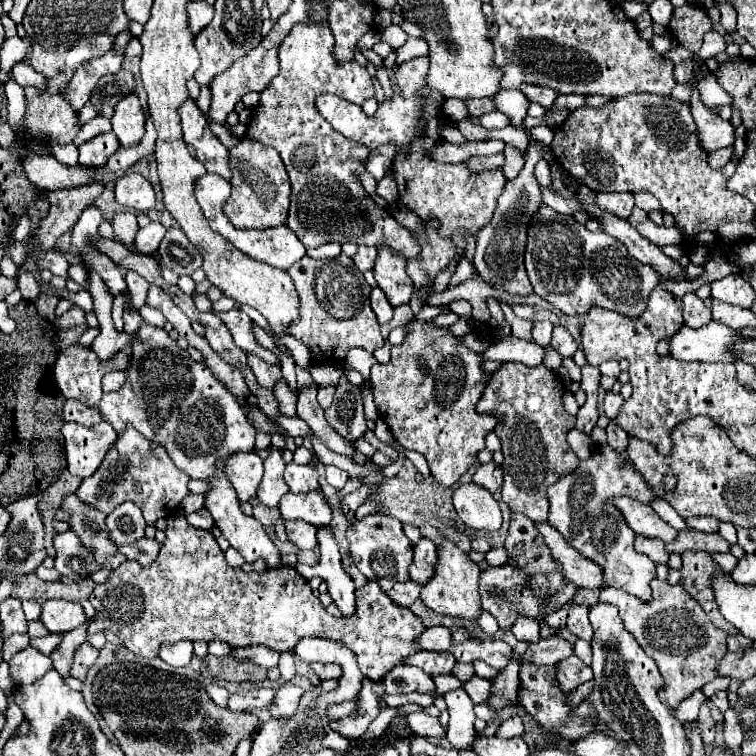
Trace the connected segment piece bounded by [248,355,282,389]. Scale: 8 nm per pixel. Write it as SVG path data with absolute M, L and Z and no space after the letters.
M248 355L248 365L252 367L258 385L264 387L264 389L272 389L274 383L282 377L280 367L268 365L268 363L264 363L260 357L256 357L256 355Z

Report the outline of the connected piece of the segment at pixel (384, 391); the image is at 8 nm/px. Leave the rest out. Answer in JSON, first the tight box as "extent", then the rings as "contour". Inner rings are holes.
{"extent":[372,321,498,487],"contour":[[[414,321],[406,327],[408,337],[402,345],[392,347],[390,363],[372,365],[374,403],[396,441],[422,453],[434,479],[450,487],[476,461],[476,453],[484,449],[484,437],[498,423],[496,417],[480,415],[474,409],[490,373],[482,373],[482,357],[462,347],[448,327],[436,327],[430,321]]]}

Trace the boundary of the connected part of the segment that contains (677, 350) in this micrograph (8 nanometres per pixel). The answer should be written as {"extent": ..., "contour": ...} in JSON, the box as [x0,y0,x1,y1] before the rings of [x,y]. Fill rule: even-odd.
{"extent":[670,321,748,363],"contour":[[[710,321],[700,329],[682,327],[670,339],[670,353],[682,361],[704,361],[704,363],[738,363],[734,345],[748,337],[738,335],[730,327]]]}

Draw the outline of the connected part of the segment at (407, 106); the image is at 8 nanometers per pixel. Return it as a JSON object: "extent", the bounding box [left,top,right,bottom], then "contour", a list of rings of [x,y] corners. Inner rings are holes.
{"extent":[316,57,508,300],"contour":[[[416,57],[406,63],[396,65],[394,79],[400,93],[394,93],[392,99],[386,99],[378,105],[374,117],[368,117],[362,107],[348,103],[336,95],[320,95],[316,99],[316,109],[322,117],[344,137],[362,143],[368,151],[376,151],[382,145],[394,145],[398,149],[396,157],[392,159],[390,173],[398,183],[398,201],[414,211],[422,221],[438,221],[438,235],[442,239],[452,239],[458,247],[458,255],[450,267],[440,272],[432,288],[421,288],[420,298],[426,300],[432,293],[441,293],[448,288],[451,277],[458,267],[458,263],[466,257],[466,239],[464,233],[476,235],[484,225],[492,221],[492,213],[496,209],[498,197],[502,195],[504,185],[508,179],[504,177],[502,167],[474,173],[466,161],[462,163],[440,163],[434,161],[428,151],[436,149],[438,145],[446,143],[440,135],[440,127],[444,127],[450,119],[444,115],[444,95],[430,89],[426,83],[428,75],[428,57]],[[430,89],[430,97],[420,97],[418,91]]]}

